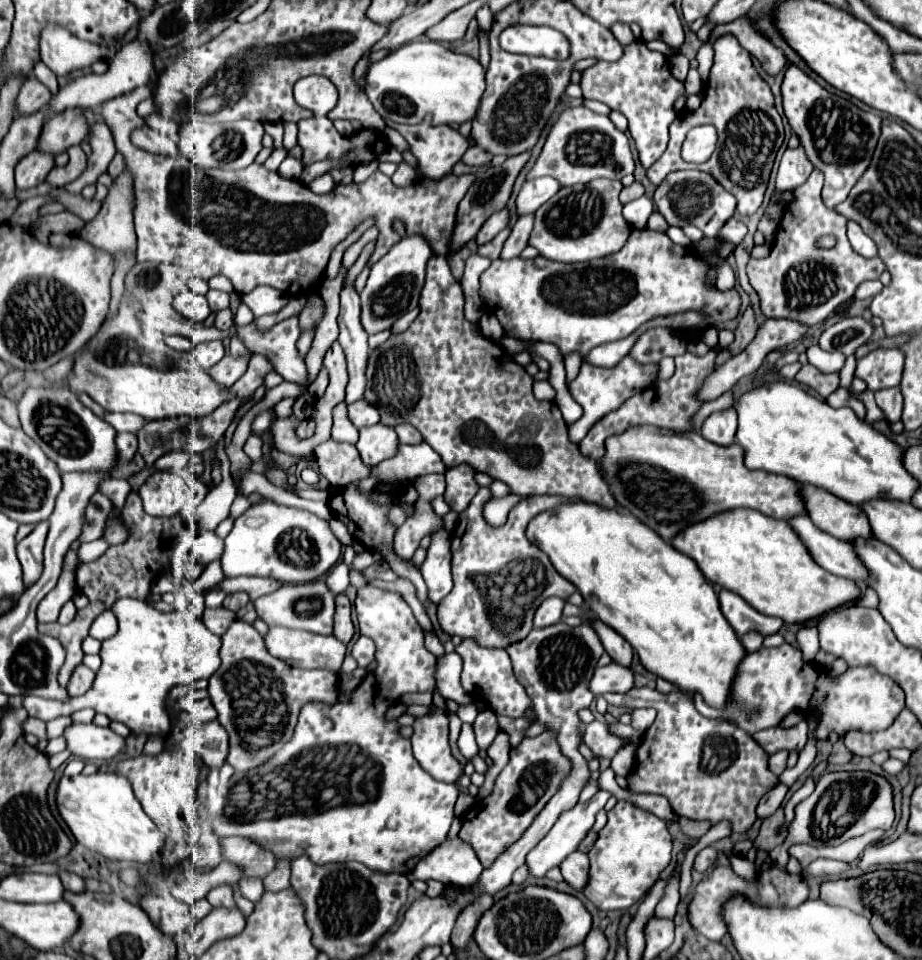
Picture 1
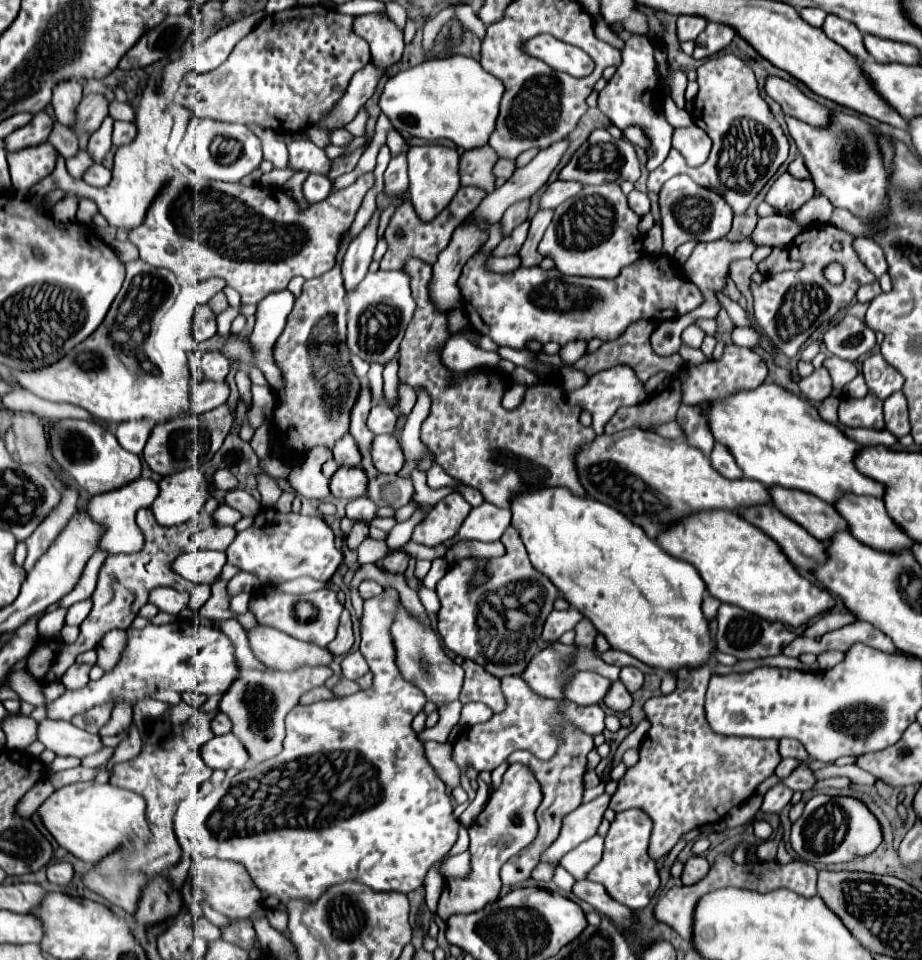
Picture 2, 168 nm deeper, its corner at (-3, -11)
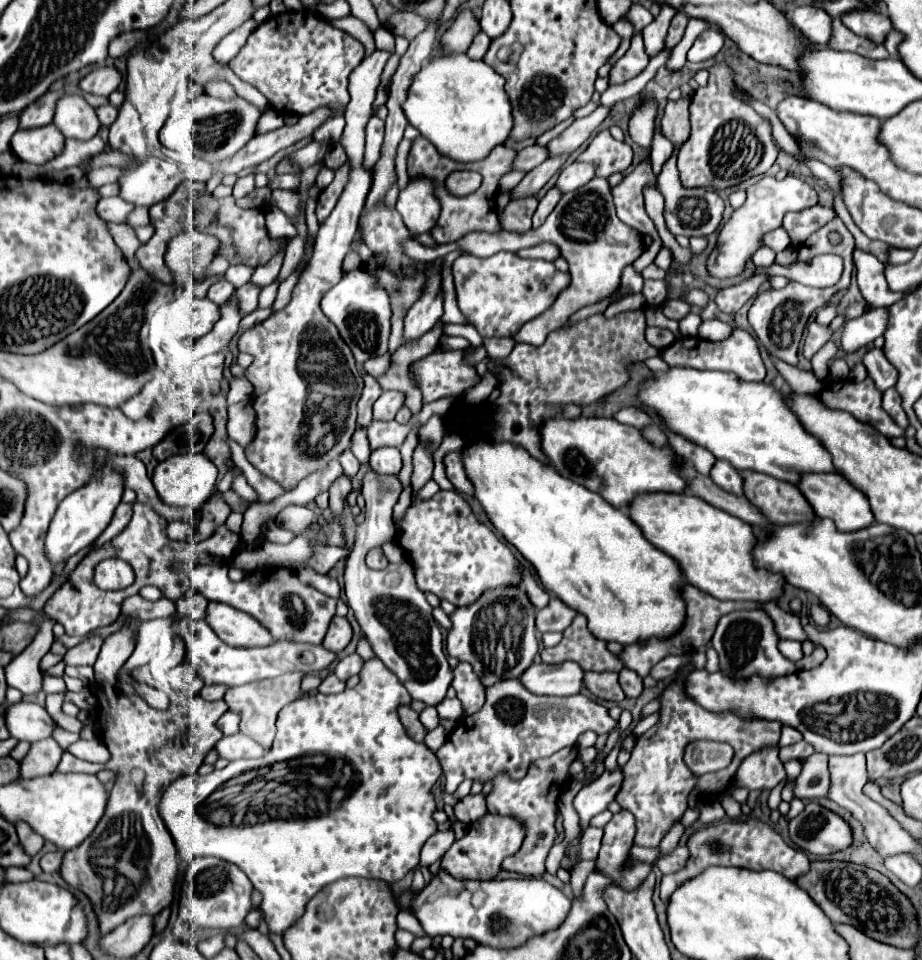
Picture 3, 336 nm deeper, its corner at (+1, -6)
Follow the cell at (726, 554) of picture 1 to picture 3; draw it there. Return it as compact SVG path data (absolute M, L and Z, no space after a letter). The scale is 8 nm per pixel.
M692 494L644 496L644 500L636 500L636 504L632 504L630 516L640 526L644 538L650 544L654 544L658 550L672 556L680 564L688 584L700 588L702 592L708 592L710 596L714 596L718 600L738 600L738 602L748 600L748 602L758 602L758 604L766 604L766 602L778 600L782 596L786 580L780 572L768 572L766 568L756 568L752 548L756 548L758 538L754 536L752 526L746 524L744 520L740 520L724 510L716 510L714 506L710 506L708 502L704 502L702 498L692 496Z

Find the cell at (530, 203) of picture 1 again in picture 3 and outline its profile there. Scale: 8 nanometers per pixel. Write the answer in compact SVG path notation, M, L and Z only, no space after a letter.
M574 162L574 164L566 166L566 168L560 172L560 176L558 176L558 180L556 180L556 188L558 188L562 194L566 194L566 192L572 192L572 190L584 186L584 184L590 182L592 178L594 178L594 168L592 168L592 164L578 164L578 162Z

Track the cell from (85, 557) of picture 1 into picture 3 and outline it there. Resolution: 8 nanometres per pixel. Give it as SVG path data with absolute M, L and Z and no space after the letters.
M48 620L40 626L38 636L30 644L30 650L26 648L14 660L6 666L6 680L12 688L18 688L22 694L38 694L42 690L42 672L40 672L40 660L48 652L48 648L54 642L54 636L44 636L44 632L50 632L56 622Z

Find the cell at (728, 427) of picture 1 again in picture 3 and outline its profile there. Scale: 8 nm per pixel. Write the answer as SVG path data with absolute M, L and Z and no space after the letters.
M716 460L716 464L710 470L710 478L716 484L720 484L720 488L724 488L726 492L742 492L744 486L742 474L732 464L726 464L724 460Z

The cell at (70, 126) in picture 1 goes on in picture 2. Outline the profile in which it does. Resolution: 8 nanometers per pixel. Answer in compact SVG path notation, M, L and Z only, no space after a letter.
M90 93L78 105L76 129L94 133L106 115L108 115L108 99L100 93Z

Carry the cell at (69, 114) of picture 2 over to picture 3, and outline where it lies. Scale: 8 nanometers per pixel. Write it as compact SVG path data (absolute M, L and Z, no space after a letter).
M62 94L58 98L52 124L66 138L78 138L78 140L88 140L96 136L100 128L96 110L78 94Z

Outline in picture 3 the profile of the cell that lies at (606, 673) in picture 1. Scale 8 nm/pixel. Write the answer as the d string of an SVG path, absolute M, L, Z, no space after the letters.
M576 662L532 664L520 680L530 692L546 696L572 696L584 690L584 670Z

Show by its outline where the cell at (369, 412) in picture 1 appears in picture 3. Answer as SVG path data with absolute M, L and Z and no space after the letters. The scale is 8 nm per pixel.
M384 392L374 402L374 416L372 416L372 420L394 420L394 416L400 410L402 402L404 402L404 394L402 392Z

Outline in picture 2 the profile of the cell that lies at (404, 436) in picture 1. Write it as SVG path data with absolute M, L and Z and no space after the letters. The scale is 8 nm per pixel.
M400 383L397 389L399 394L399 403L395 409L397 416L399 415L408 416L416 403L417 400L416 392L410 386L402 385Z

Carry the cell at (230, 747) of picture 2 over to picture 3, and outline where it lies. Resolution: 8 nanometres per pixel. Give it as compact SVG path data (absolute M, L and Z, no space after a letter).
M234 734L234 736L224 736L222 740L216 742L214 750L218 752L220 758L226 760L240 760L240 758L260 758L264 754L264 748L256 744L252 738L244 734Z

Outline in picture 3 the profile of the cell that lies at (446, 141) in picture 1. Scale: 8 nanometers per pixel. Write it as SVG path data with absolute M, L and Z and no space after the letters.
M416 176L416 180L410 180L410 184L400 192L396 210L400 212L410 234L428 232L440 216L436 182L428 176Z

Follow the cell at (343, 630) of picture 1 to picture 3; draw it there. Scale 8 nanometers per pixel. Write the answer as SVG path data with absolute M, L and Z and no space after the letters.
M334 616L332 622L330 622L330 628L328 628L328 634L322 642L324 648L328 648L330 652L340 652L348 646L352 638L352 626L348 622L348 618L344 616Z

